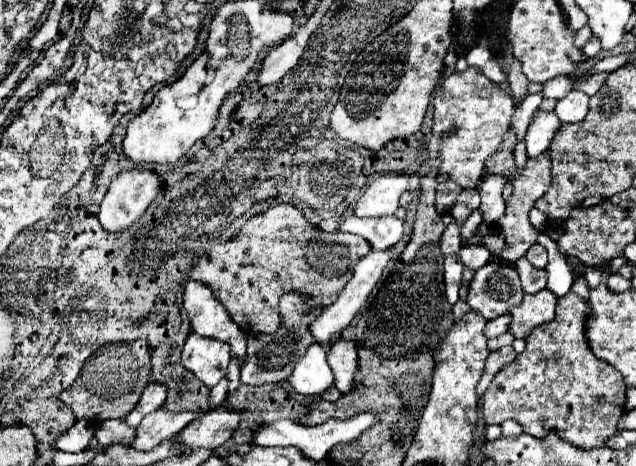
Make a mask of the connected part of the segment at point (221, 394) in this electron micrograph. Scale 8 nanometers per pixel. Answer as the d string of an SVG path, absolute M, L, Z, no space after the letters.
M228 378L221 380L215 387L210 390L209 404L211 406L220 405L228 393Z

